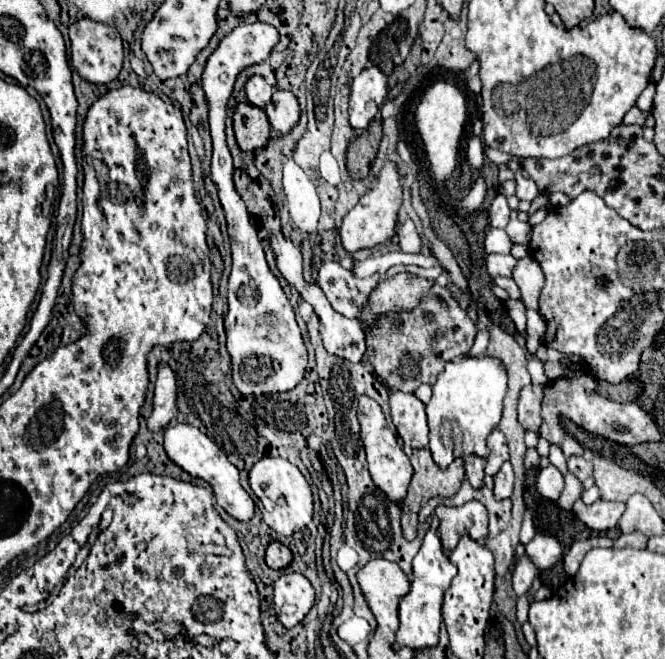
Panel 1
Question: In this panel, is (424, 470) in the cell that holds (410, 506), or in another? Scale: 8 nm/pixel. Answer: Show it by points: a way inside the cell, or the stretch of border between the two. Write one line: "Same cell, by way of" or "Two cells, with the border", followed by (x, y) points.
Same cell, by way of (416, 488)

